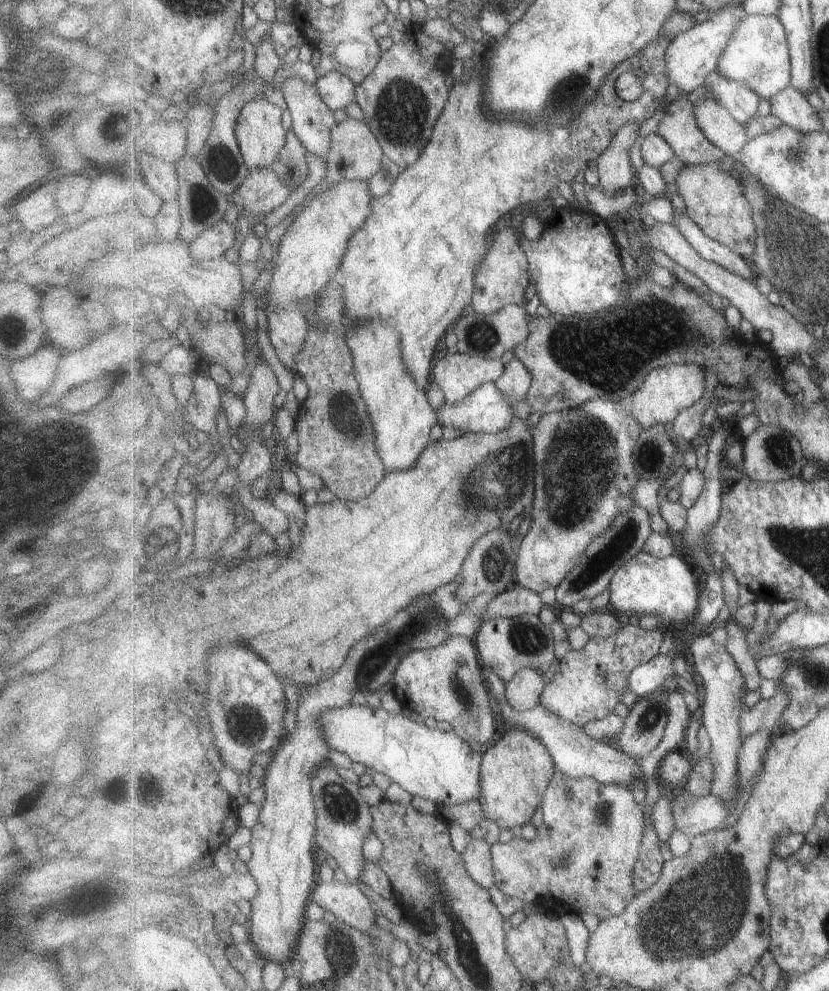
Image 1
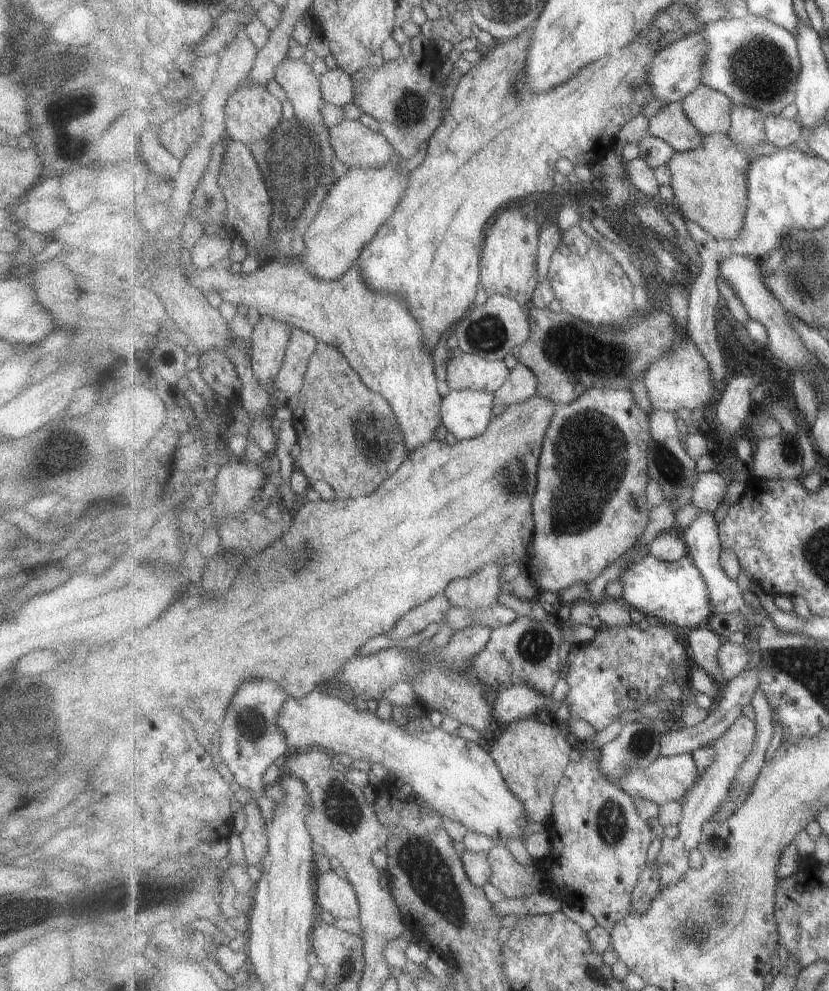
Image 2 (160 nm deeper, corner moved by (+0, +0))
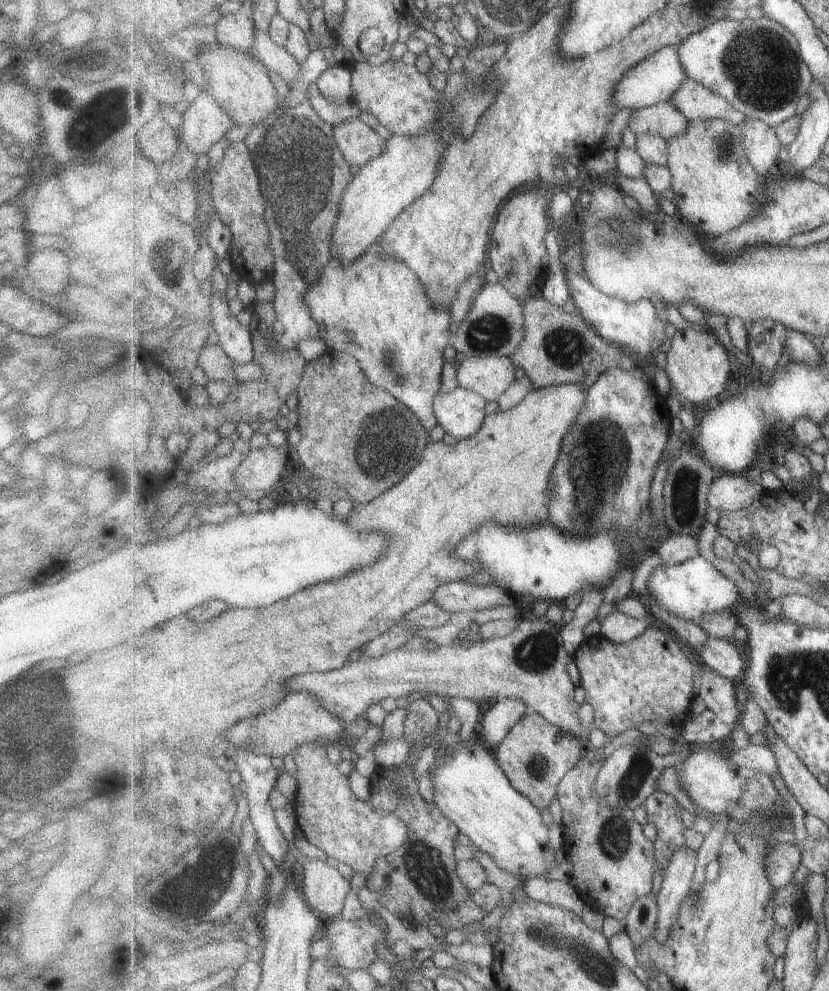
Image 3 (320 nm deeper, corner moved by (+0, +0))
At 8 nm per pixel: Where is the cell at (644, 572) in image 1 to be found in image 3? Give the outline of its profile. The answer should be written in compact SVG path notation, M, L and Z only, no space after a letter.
M701 555L677 566L660 564L649 576L646 588L649 591L648 596L644 597L646 601L648 600L647 598L651 598L651 602L660 604L665 610L668 610L668 613L692 621L695 621L699 616L703 616L706 612L732 610L737 601L741 602L742 600L741 590L737 591L737 583L729 580L721 570L717 570L709 560L705 560Z

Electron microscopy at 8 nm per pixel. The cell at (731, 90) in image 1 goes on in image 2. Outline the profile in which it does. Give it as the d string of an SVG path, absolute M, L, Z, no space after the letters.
M734 103L732 125L728 135L741 145L755 146L767 143L765 134L766 114L747 105Z

